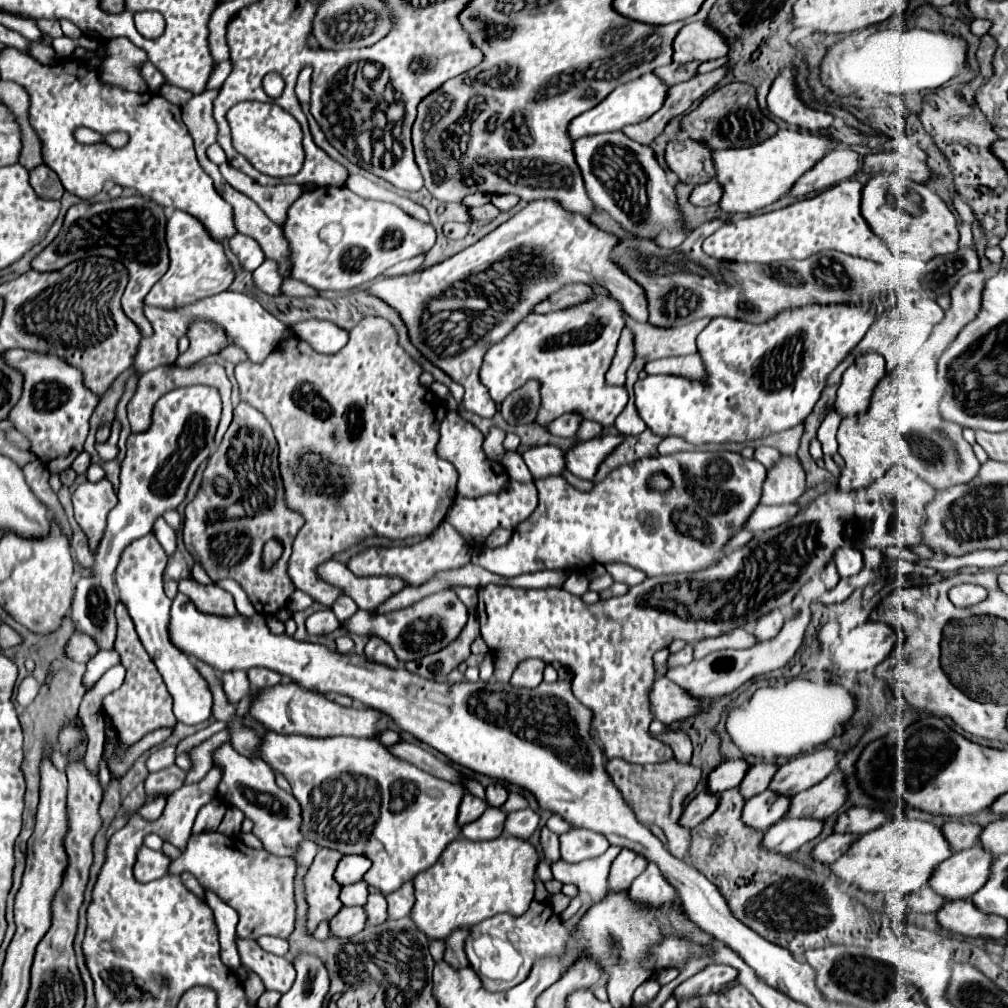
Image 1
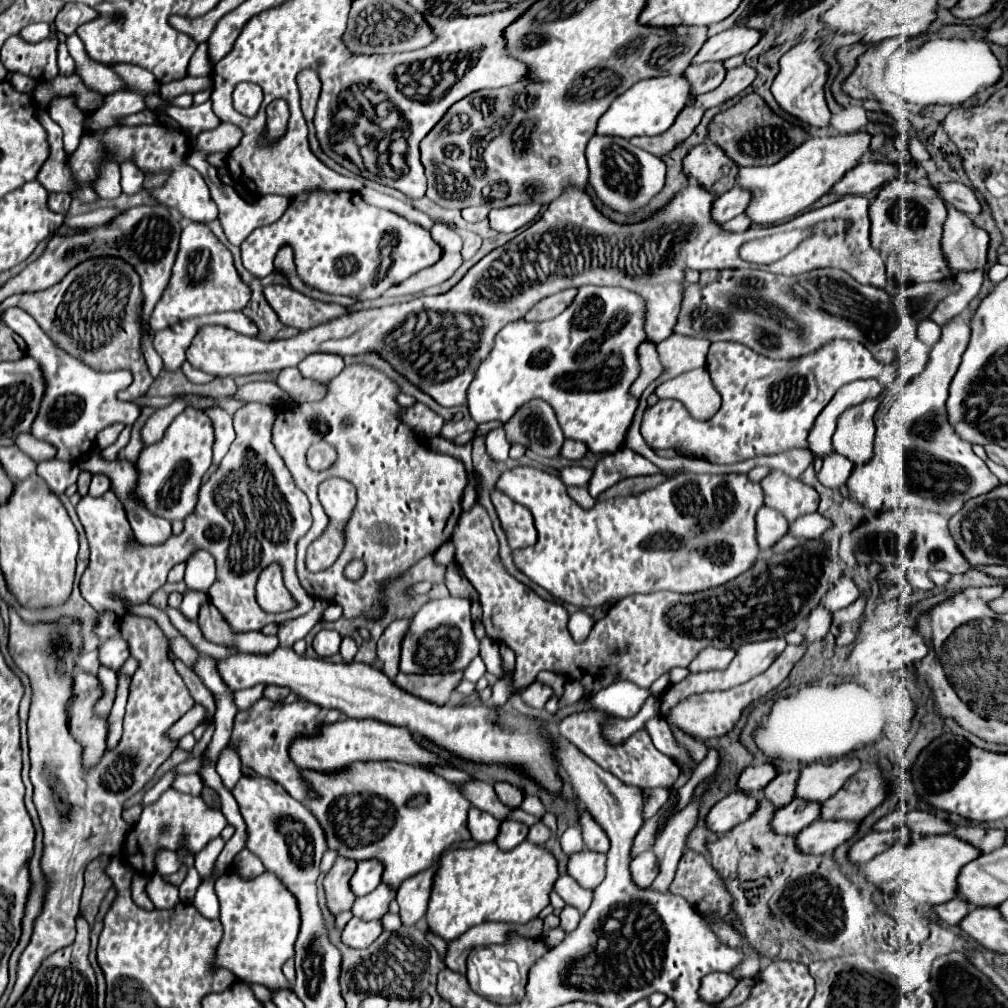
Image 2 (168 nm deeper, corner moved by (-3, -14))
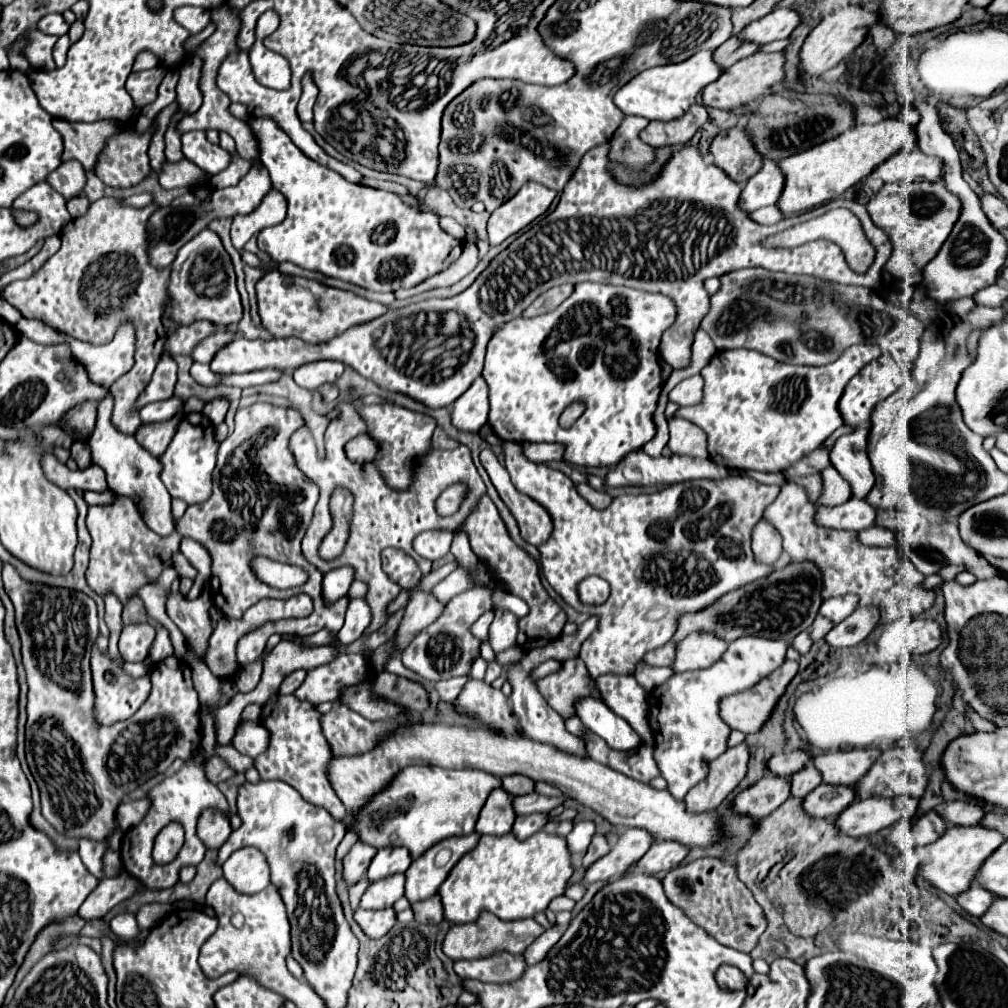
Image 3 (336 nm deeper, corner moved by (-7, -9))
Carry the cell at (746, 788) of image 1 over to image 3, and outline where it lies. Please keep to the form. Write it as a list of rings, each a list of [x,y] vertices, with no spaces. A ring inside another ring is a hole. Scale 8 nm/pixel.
[[[809,763],[805,769],[797,771],[793,777],[791,777],[791,795],[795,797],[805,797],[809,795],[819,783],[821,783],[821,773],[817,771],[817,767],[813,763]]]

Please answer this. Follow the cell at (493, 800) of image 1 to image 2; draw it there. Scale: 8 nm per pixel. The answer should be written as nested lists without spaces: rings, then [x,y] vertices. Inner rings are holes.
[[[495,784],[495,794],[507,808],[519,808],[523,800],[523,792],[511,784]]]

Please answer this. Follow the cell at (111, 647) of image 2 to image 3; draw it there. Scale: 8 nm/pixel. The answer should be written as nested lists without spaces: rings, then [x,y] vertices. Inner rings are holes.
[[[151,623],[125,625],[119,637],[119,653],[125,661],[143,661],[155,641],[155,627]]]

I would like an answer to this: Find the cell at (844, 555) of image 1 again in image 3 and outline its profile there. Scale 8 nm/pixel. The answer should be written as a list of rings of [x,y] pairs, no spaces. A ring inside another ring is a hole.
[[[845,595],[845,597],[833,597],[823,601],[821,605],[821,615],[827,617],[833,625],[841,623],[843,619],[847,619],[857,607],[857,597],[855,595]]]

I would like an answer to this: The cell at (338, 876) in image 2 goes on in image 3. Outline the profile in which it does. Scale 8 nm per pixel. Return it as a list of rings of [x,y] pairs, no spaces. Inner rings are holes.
[[[357,841],[353,845],[353,849],[343,859],[343,877],[345,877],[347,885],[357,883],[361,879],[361,875],[367,873],[367,867],[369,867],[371,859],[375,857],[375,853],[377,853],[377,849],[367,843]]]

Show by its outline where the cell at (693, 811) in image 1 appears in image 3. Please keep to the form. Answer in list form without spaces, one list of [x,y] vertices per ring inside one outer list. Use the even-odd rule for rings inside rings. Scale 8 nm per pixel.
[[[767,773],[753,787],[749,787],[737,795],[733,809],[737,813],[745,813],[755,819],[763,819],[763,817],[771,815],[777,807],[781,807],[789,799],[789,795],[791,795],[789,779]]]

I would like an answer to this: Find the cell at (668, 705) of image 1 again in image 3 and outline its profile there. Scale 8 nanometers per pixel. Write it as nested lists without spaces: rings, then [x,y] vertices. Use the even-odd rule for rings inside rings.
[[[785,661],[777,671],[773,671],[773,675],[765,677],[761,683],[757,683],[757,687],[751,687],[749,691],[743,691],[743,693],[737,693],[737,695],[731,695],[731,697],[725,697],[721,701],[721,719],[725,719],[725,723],[731,727],[731,729],[739,729],[743,731],[745,735],[749,733],[757,733],[765,723],[767,719],[771,717],[779,697],[785,693],[787,685],[791,683],[791,679],[795,677],[799,669],[799,663],[797,661]]]

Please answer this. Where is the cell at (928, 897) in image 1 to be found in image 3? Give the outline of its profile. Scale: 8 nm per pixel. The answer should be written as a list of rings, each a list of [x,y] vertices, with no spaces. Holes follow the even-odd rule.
[[[973,883],[973,887],[969,887],[969,891],[965,891],[965,893],[961,893],[957,897],[957,901],[967,913],[971,913],[975,917],[981,917],[991,907],[991,903],[995,901],[995,895],[987,889],[983,889],[981,885]]]

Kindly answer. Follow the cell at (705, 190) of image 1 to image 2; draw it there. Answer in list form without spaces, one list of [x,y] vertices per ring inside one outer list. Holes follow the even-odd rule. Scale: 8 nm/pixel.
[[[731,188],[729,192],[725,194],[719,194],[711,206],[711,218],[717,222],[717,224],[723,224],[739,214],[745,212],[749,204],[749,192],[741,192],[741,188]]]

